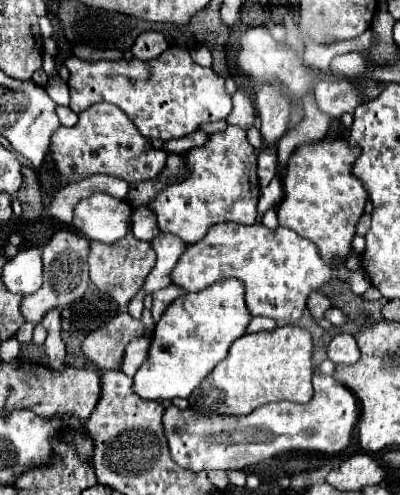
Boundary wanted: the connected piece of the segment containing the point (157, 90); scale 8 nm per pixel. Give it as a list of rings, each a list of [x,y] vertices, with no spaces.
[[[167,48],[163,56],[155,60],[99,60],[85,62],[77,56],[65,60],[69,68],[69,108],[77,114],[87,110],[97,102],[111,102],[119,106],[135,128],[145,138],[159,138],[163,142],[179,136],[187,136],[199,128],[203,122],[225,120],[231,114],[231,96],[225,92],[225,78],[217,76],[211,68],[203,68],[193,62],[185,48]]]

